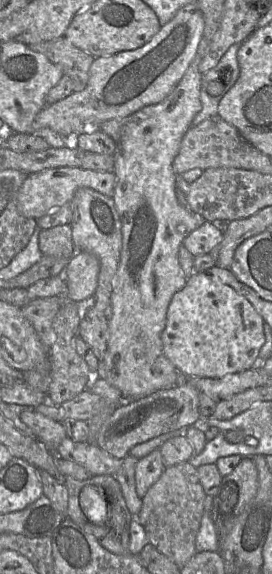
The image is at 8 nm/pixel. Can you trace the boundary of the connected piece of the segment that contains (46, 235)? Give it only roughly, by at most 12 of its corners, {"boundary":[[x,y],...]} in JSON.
{"boundary":[[71,223],[42,229],[44,256],[71,259],[76,253]]}

